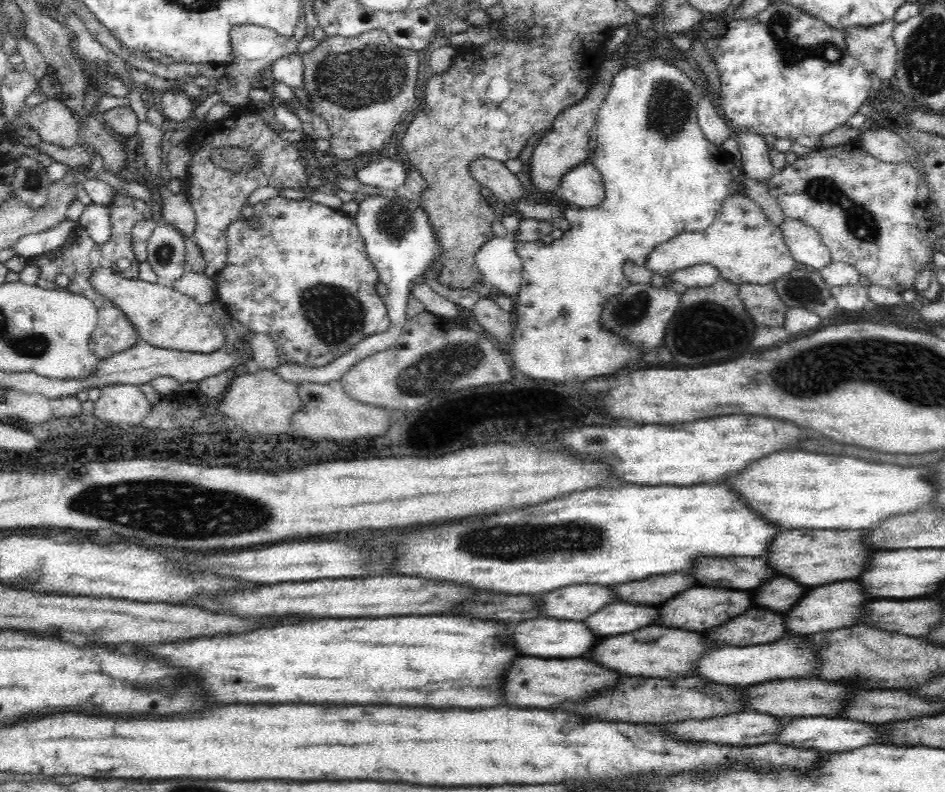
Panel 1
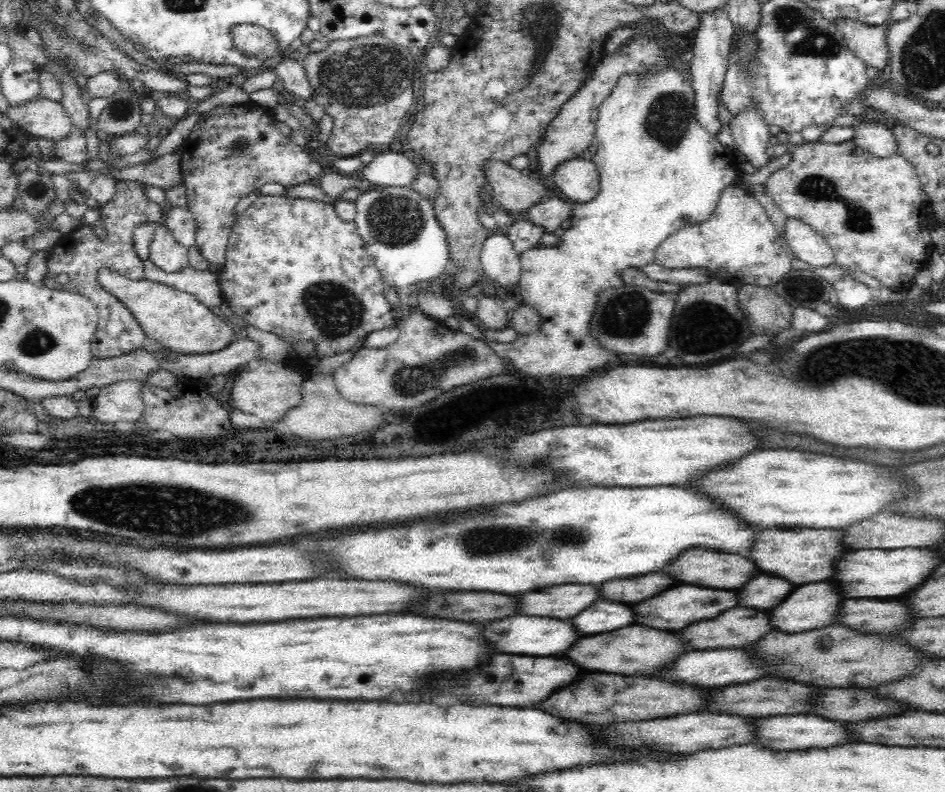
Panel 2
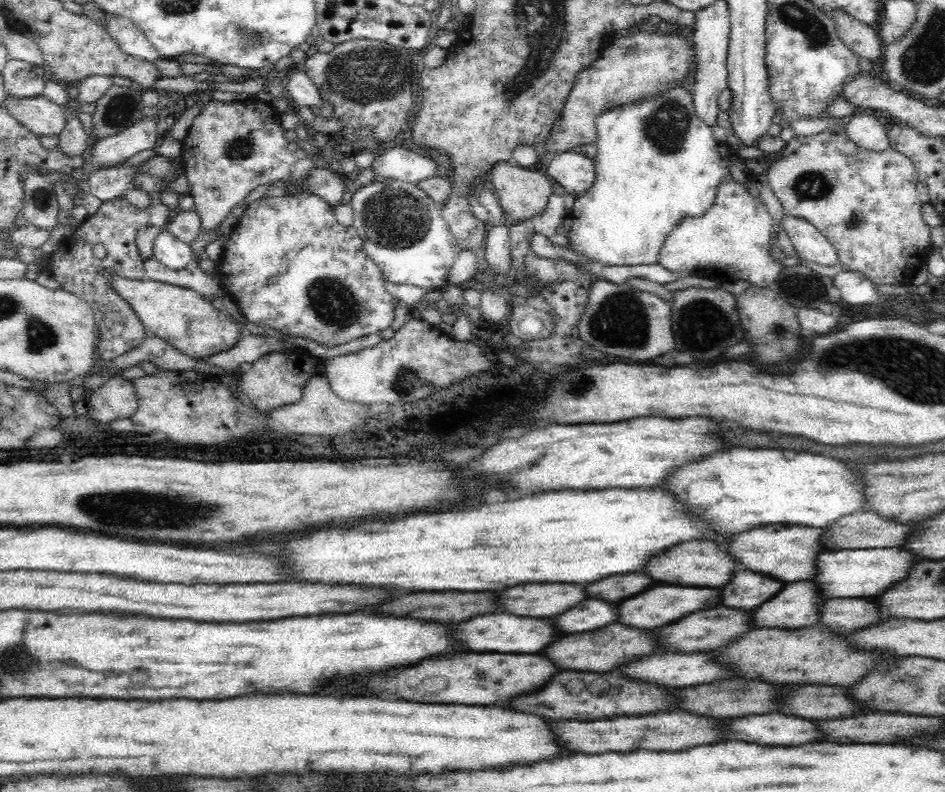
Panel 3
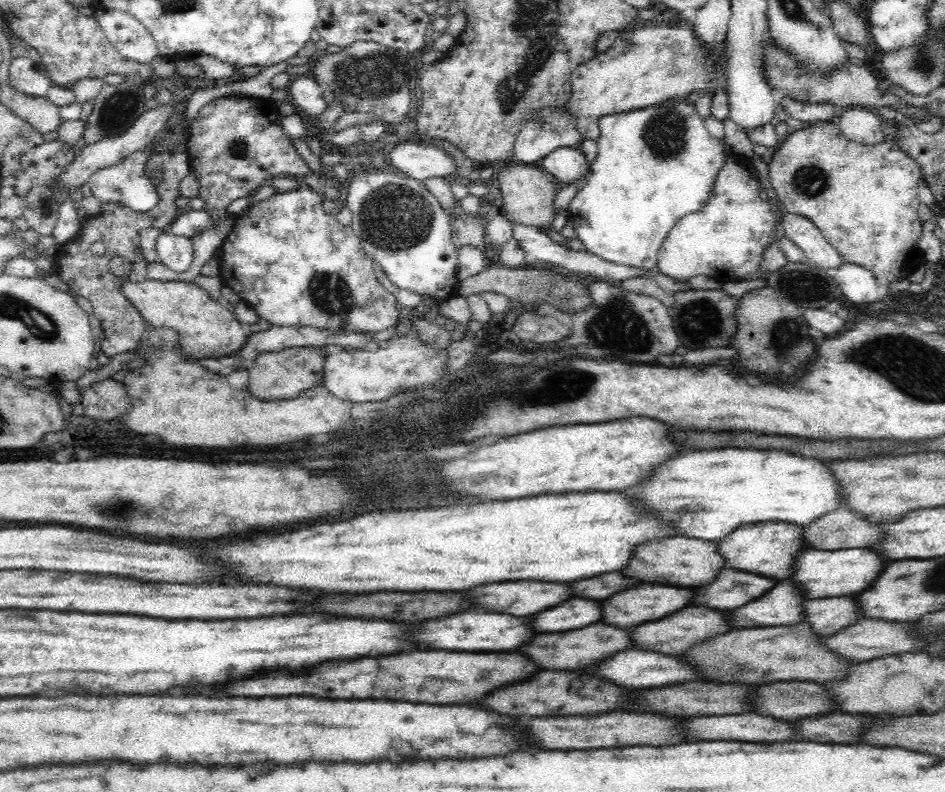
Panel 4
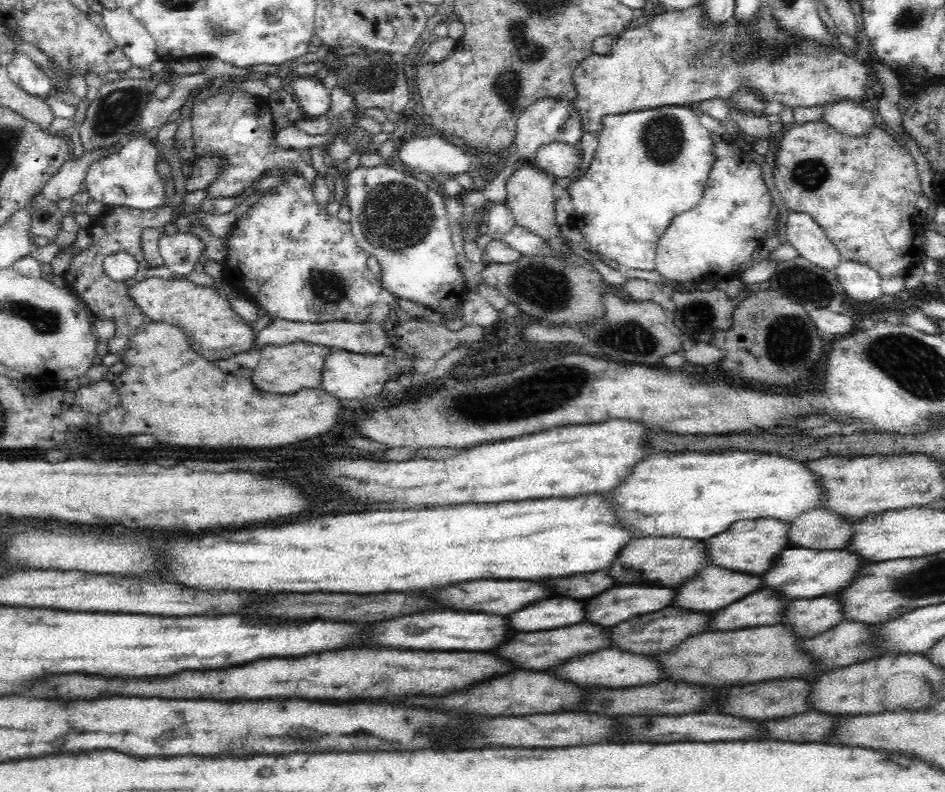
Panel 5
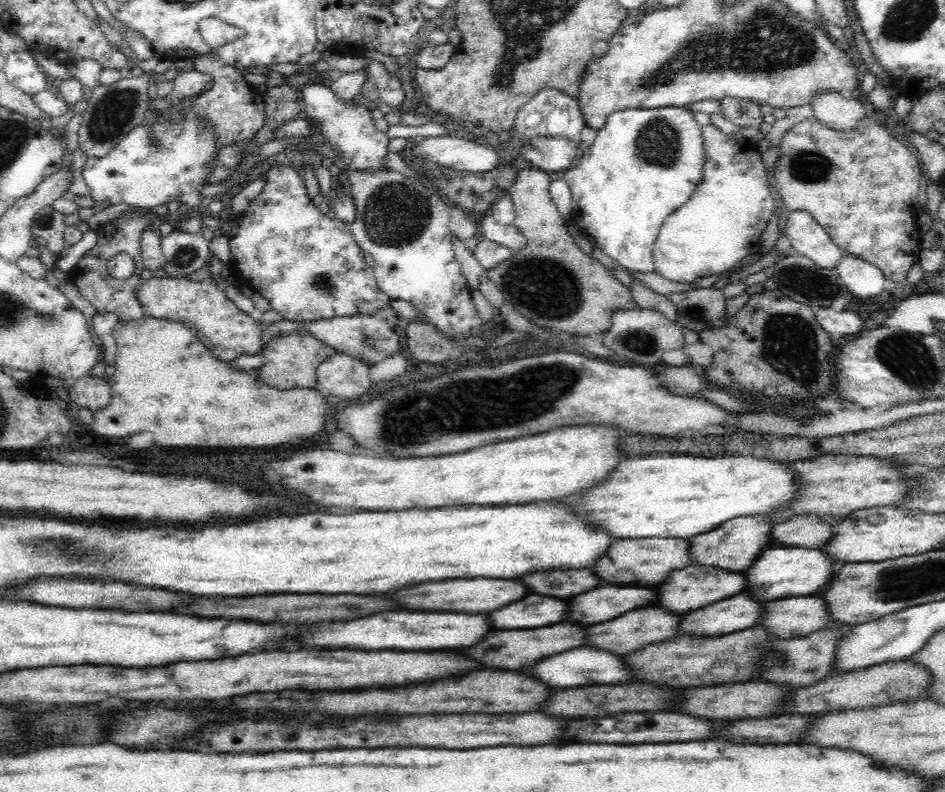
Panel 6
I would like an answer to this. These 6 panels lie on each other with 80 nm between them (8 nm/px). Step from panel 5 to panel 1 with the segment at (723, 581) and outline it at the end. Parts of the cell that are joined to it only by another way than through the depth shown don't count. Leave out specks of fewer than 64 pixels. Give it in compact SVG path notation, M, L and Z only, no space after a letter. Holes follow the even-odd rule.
M783 575L780 578L766 580L766 582L768 584L754 590L753 596L756 598L756 602L753 604L781 614L788 611L806 594L807 590L811 589Z

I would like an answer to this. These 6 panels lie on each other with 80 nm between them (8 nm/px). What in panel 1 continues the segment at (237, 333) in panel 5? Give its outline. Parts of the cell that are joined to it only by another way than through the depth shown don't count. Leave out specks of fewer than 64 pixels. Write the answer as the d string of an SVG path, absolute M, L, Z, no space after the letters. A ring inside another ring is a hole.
M98 267L90 274L92 288L126 315L135 327L136 336L156 348L182 353L210 354L222 349L224 334L216 322L202 312L203 307L192 297L178 292L168 284L152 284L140 279L121 277L113 269Z

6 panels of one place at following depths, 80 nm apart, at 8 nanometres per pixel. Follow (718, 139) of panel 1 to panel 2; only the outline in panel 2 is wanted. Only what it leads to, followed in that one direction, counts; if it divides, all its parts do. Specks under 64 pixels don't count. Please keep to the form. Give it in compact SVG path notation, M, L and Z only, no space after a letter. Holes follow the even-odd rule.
M720 7L709 13L701 13L700 20L696 36L694 36L693 57L689 63L692 87L695 91L696 119L700 126L717 139L724 130L718 114L717 96L722 89L726 68L728 68L728 48L730 48L730 36L734 28L726 14L726 7Z

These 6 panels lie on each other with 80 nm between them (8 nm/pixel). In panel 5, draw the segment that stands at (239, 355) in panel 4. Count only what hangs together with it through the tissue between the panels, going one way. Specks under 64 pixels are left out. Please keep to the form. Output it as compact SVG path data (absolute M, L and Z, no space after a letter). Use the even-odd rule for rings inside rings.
M282 319L270 320L265 328L255 334L250 351L259 351L265 346L284 346L287 343L305 342L316 343L320 346L338 346L342 351L356 354L380 354L384 352L388 338L384 334L384 328L378 323L353 323L351 320L340 322L290 322Z

